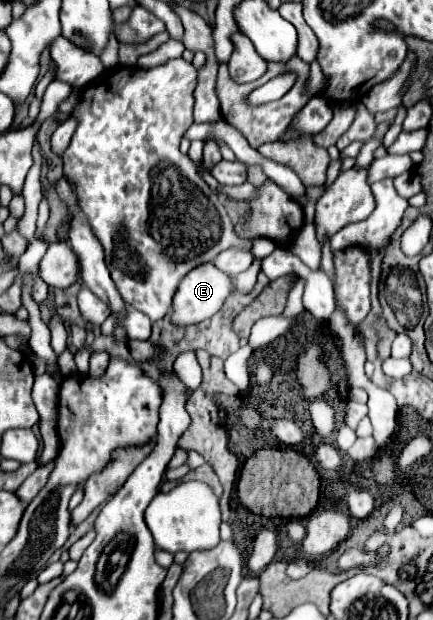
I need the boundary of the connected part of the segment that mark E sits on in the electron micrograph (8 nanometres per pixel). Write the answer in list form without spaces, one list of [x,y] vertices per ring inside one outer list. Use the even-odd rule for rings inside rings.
[[[202,263],[198,267],[194,267],[178,285],[178,291],[174,295],[172,301],[172,313],[170,313],[170,321],[174,327],[188,327],[188,325],[196,325],[204,319],[210,319],[214,313],[218,313],[228,297],[228,293],[232,291],[232,283],[230,277],[222,271],[218,271],[212,263]]]

